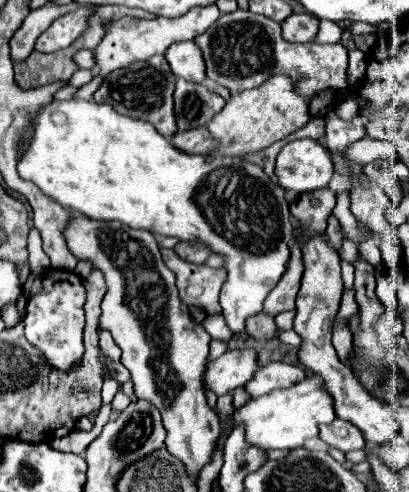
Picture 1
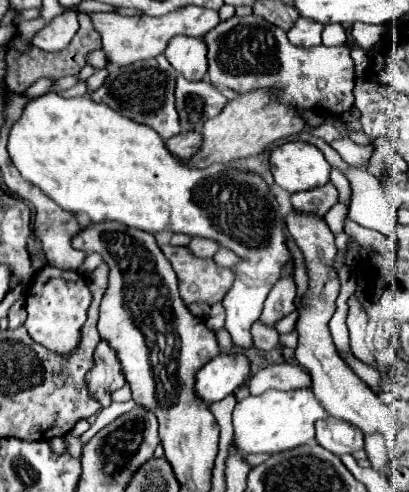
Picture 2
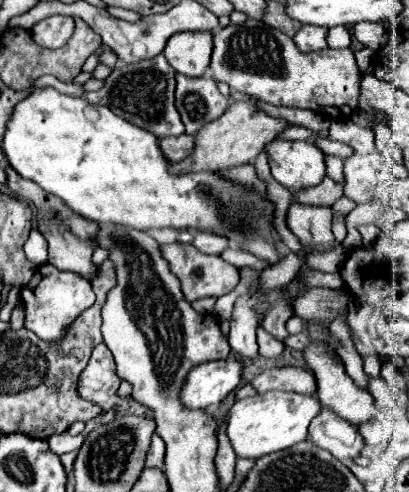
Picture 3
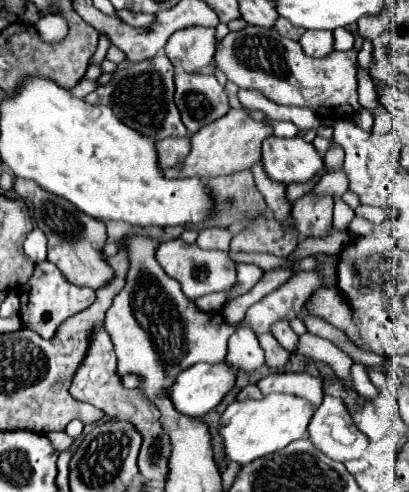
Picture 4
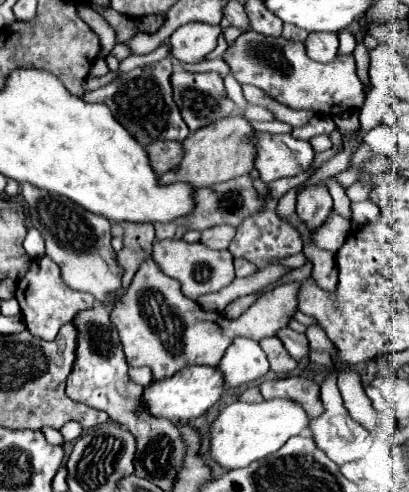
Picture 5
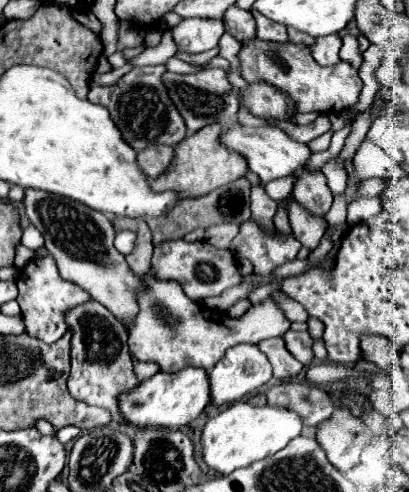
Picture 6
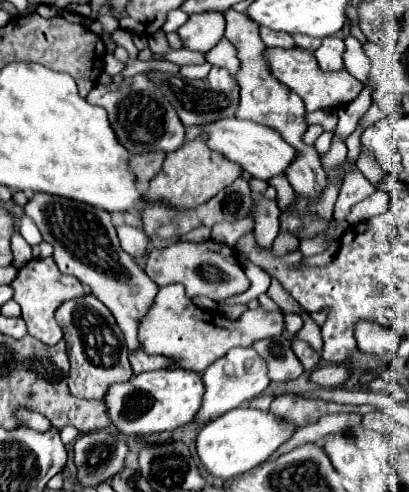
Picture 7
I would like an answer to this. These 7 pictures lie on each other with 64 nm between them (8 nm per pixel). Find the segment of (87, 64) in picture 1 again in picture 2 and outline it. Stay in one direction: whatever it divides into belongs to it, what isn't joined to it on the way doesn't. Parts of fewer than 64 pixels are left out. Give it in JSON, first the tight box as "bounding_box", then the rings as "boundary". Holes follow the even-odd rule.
{"bounding_box":[86,50,106,70],"boundary":[[[102,50],[90,52],[90,54],[86,56],[86,62],[88,62],[94,70],[102,70],[102,68],[106,68],[106,56],[104,56]]]}

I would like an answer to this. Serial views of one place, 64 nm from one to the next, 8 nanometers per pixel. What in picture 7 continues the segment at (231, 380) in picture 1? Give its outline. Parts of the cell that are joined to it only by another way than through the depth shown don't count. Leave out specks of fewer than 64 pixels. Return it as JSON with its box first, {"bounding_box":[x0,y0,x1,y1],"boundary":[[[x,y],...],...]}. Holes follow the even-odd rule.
{"bounding_box":[106,370,204,436],"boundary":[[[154,370],[132,376],[124,384],[110,386],[106,394],[106,408],[112,424],[130,436],[148,436],[156,432],[174,430],[194,420],[200,410],[200,400],[204,398],[204,382],[200,382],[200,372],[194,370]]]}

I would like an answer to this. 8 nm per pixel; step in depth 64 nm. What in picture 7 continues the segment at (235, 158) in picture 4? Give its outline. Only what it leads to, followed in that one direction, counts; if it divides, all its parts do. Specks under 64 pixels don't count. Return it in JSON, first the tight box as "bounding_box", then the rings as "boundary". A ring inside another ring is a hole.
{"bounding_box":[146,132,242,208],"boundary":[[[202,132],[196,138],[186,140],[176,152],[170,152],[166,156],[158,176],[150,180],[150,188],[146,196],[152,200],[164,200],[166,204],[172,204],[178,208],[194,208],[204,200],[210,200],[212,196],[216,196],[216,192],[232,184],[232,180],[240,178],[240,174],[242,174],[242,168],[236,162],[208,148],[206,134]]]}

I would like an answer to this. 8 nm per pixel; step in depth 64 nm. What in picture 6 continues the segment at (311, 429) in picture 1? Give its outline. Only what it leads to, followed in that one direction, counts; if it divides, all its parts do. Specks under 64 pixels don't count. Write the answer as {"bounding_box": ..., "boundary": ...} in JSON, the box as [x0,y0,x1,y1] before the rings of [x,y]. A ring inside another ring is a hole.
{"bounding_box":[202,402,302,474],"boundary":[[[236,402],[224,408],[218,416],[210,418],[202,432],[204,462],[220,474],[230,474],[236,468],[246,468],[256,460],[276,454],[292,438],[302,432],[302,420],[298,412],[280,406],[252,406],[248,402]]]}

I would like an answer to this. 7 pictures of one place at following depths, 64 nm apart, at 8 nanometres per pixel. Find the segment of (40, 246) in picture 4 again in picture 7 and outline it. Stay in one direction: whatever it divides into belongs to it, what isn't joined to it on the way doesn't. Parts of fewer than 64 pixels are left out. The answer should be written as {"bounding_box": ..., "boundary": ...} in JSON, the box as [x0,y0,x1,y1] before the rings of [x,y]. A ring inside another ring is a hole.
{"bounding_box":[20,216,42,246],"boundary":[[[22,216],[22,220],[20,220],[20,234],[22,234],[22,238],[24,238],[30,246],[42,242],[42,236],[40,236],[36,224],[34,224],[28,216]]]}

